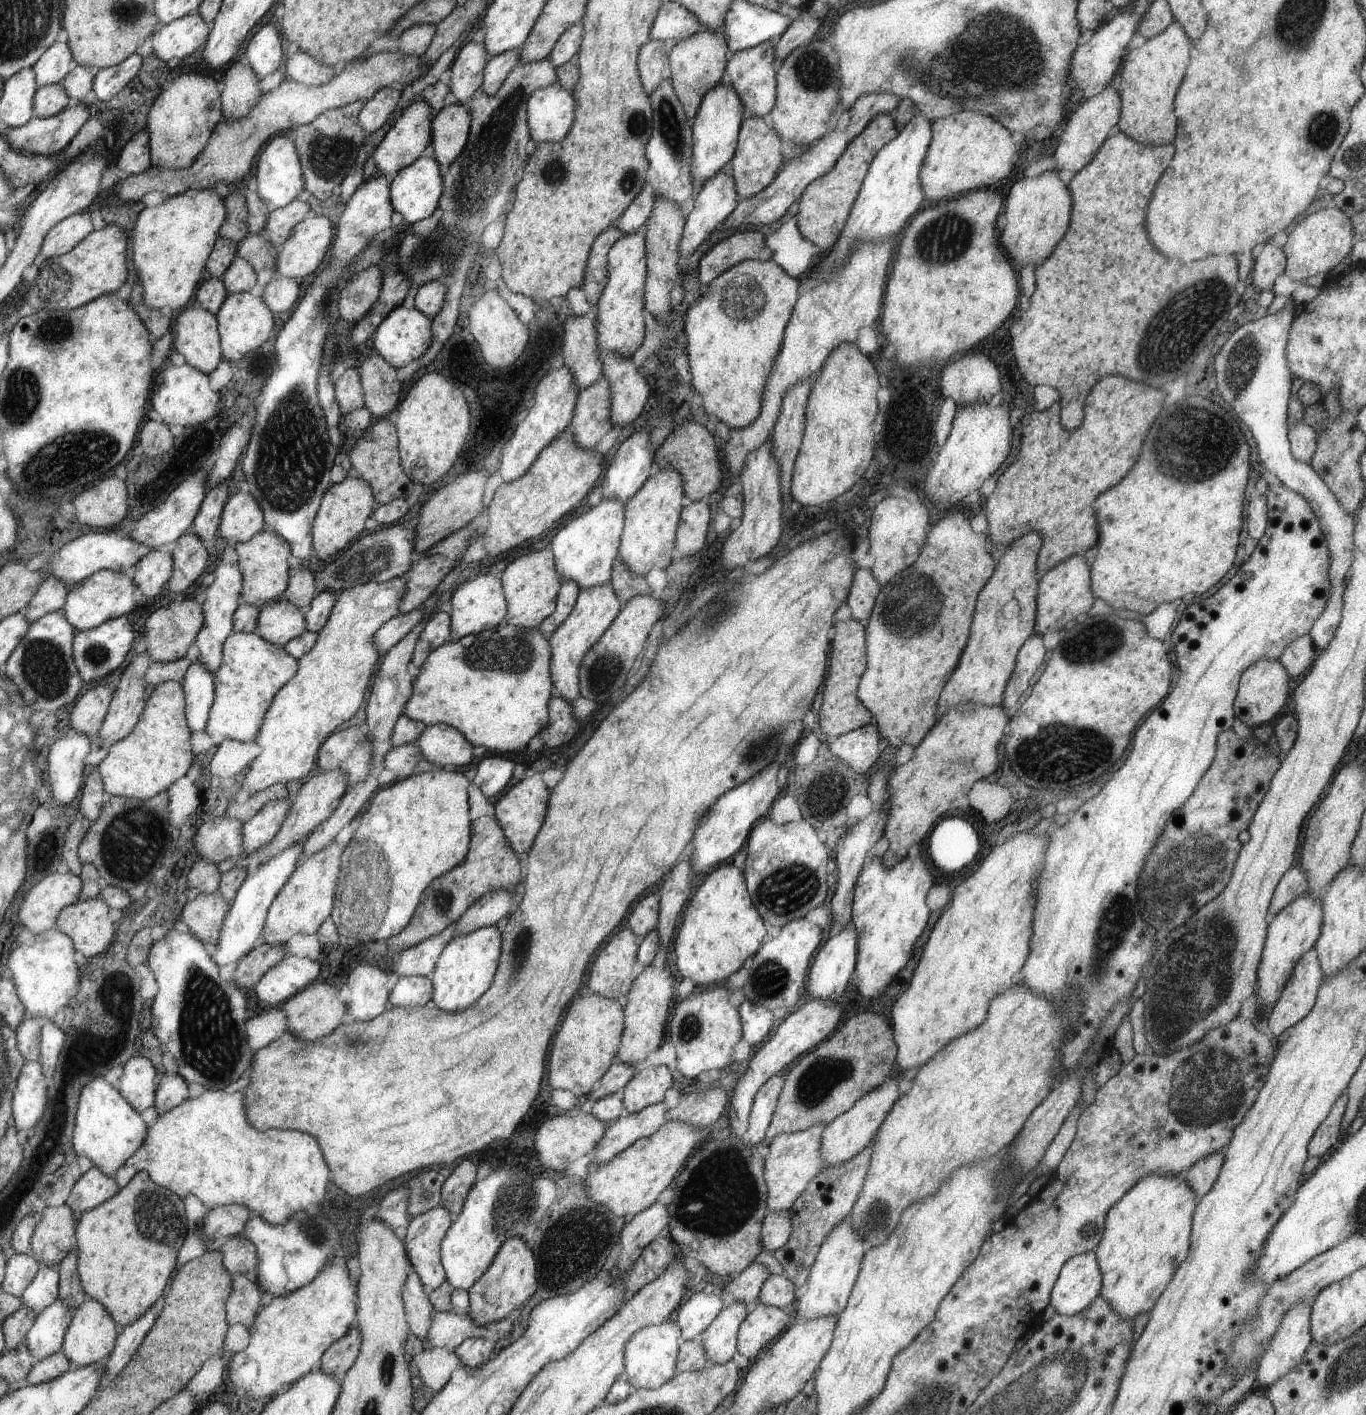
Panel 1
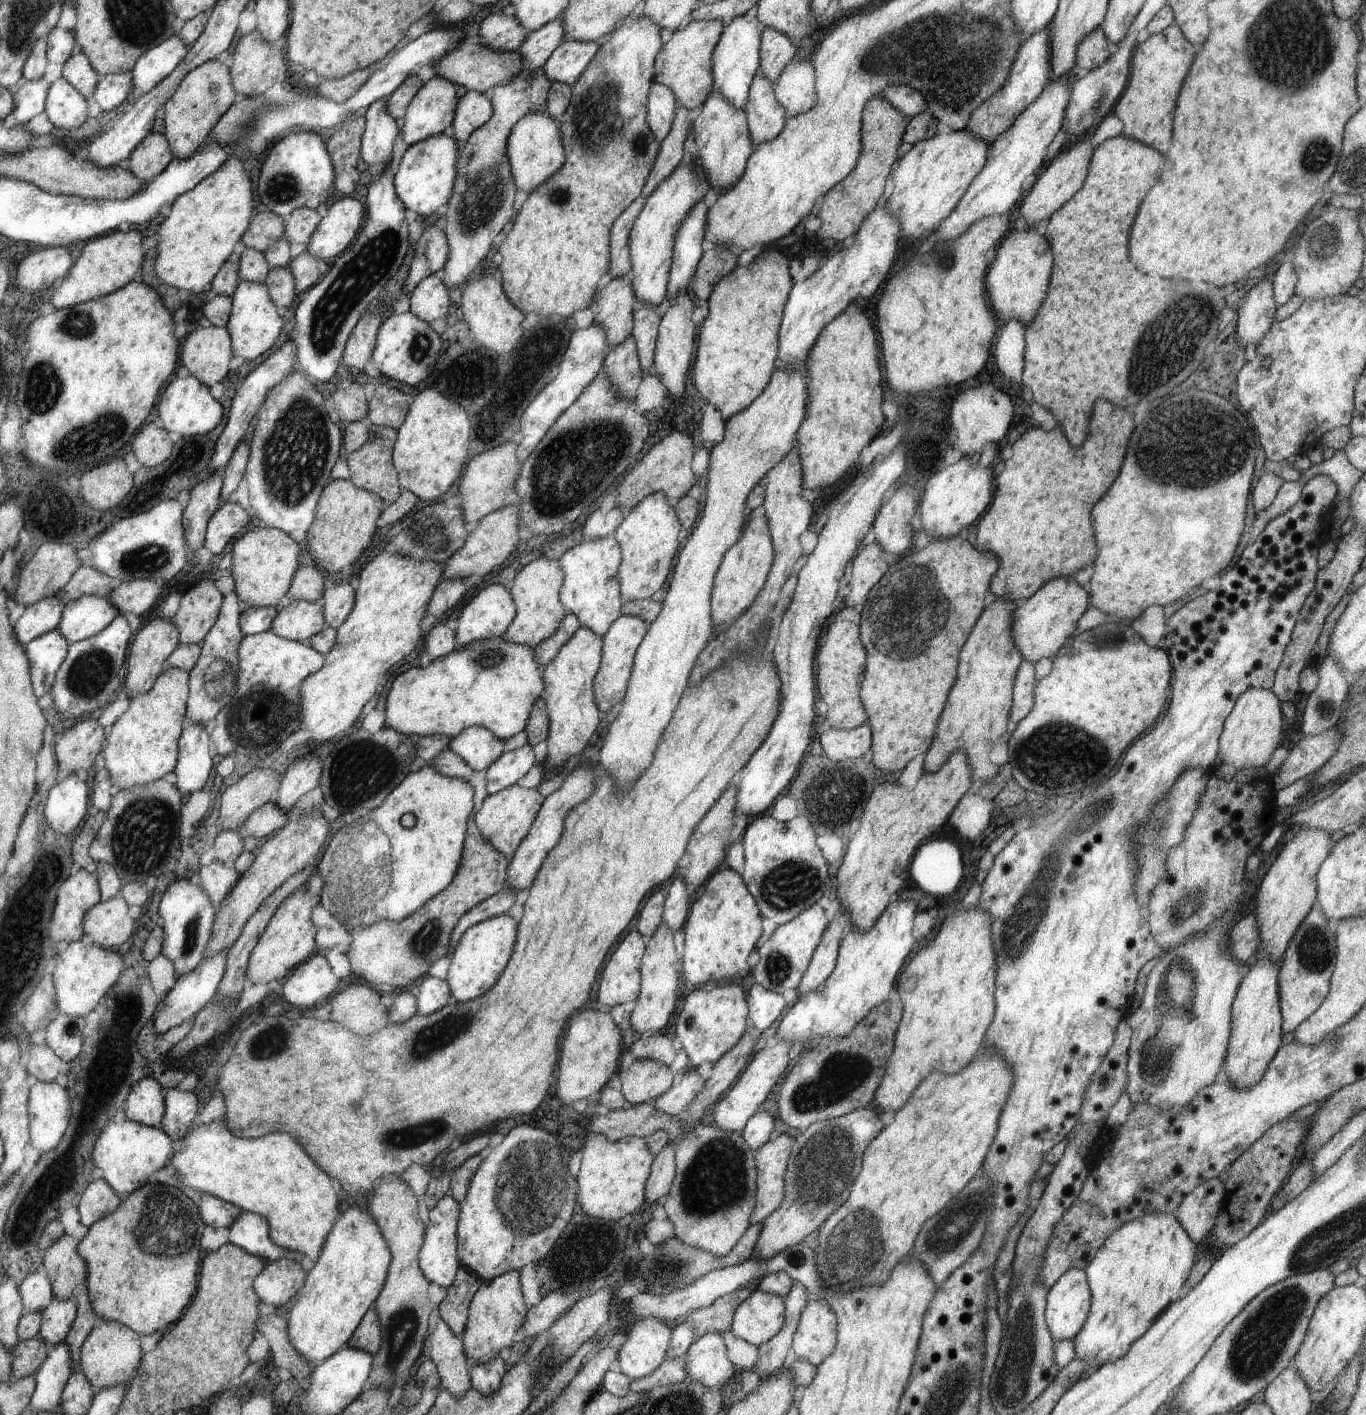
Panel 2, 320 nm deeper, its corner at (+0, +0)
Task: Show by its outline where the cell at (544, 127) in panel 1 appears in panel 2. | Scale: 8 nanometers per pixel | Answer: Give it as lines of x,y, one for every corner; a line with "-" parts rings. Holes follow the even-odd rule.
546,113
526,115
514,126
508,140
510,172
517,189
530,194
542,183
546,183
565,164
564,154
560,124

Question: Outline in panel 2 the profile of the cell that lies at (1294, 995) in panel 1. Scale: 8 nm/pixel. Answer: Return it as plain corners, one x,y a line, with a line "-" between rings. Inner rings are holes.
1317,903
1299,924
1279,966
1278,994
1284,1033
1294,1032
1304,1019
1320,1008
1330,992
1330,979
1335,967
1337,922
1329,921
1322,909
1316,906

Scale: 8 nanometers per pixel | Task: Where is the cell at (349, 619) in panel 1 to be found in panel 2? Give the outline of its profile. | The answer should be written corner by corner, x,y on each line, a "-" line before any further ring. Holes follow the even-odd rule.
391,549
380,552
362,568
352,612
337,628
337,641
326,655
325,666
302,684
299,730
310,732
311,750
318,743
346,732
360,718
366,702
376,694
382,674
410,654
422,640
420,620
426,616
426,608
444,572
444,563
417,561

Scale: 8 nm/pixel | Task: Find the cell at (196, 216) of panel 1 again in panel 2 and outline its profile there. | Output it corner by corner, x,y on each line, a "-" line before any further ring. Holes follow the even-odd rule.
230,157
192,190
182,193
171,204
170,210
170,215
157,231
157,277
178,290
204,293
232,256
234,246
249,230
254,202
250,176
244,162
240,158

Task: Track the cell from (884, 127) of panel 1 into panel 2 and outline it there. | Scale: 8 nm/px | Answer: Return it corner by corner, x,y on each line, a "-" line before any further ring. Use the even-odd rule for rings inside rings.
876,95
867,100
862,115
863,147
860,158
854,170
825,194
818,212
821,227
817,230
816,237
820,240
834,238
836,242
842,242
848,236
857,234
866,215
873,211
884,194
886,178
900,159
896,153
898,147
903,141
914,146
917,142
931,139
936,135
937,124
937,118
928,110
908,120
884,95

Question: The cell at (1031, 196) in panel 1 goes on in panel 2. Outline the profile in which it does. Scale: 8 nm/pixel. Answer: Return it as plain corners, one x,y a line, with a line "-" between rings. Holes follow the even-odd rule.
1027,227
1023,232
1015,229
1008,238
1004,237
998,245
996,258
985,276
987,296
998,322
1004,324
1017,320
1024,326
1030,324
1046,298
1050,272
1052,272
1052,252
1048,246
1048,238
1044,234

